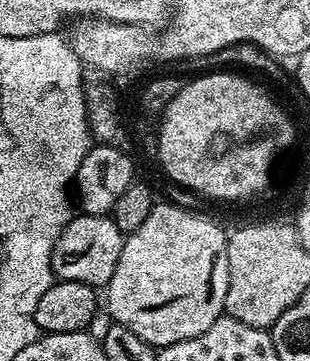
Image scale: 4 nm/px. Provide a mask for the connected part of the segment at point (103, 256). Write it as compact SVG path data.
M85 212L73 216L54 243L53 274L62 281L77 281L93 287L107 286L114 275L114 267L118 267L118 255L122 255L125 236L111 216Z

